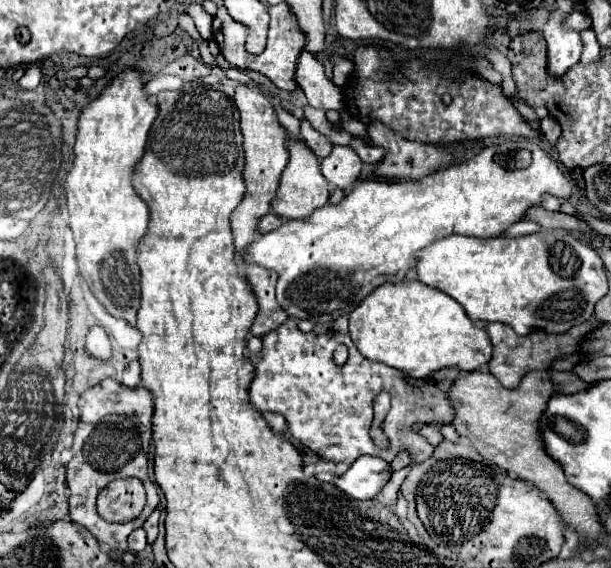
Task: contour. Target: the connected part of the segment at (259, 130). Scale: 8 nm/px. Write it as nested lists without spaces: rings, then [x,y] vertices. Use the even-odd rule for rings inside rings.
[[[239,84],[235,90],[235,104],[239,108],[239,116],[241,116],[241,132],[243,132],[243,148],[245,148],[245,184],[247,184],[247,192],[243,202],[235,208],[235,212],[231,214],[231,230],[233,230],[233,238],[235,238],[235,250],[241,252],[245,250],[245,246],[249,246],[251,240],[257,238],[257,222],[261,216],[269,214],[269,204],[275,198],[275,192],[279,188],[279,180],[281,180],[281,172],[287,166],[289,160],[289,136],[285,132],[285,128],[281,126],[277,112],[273,108],[273,104],[269,102],[267,94],[261,90],[261,86],[247,86],[247,84]]]

